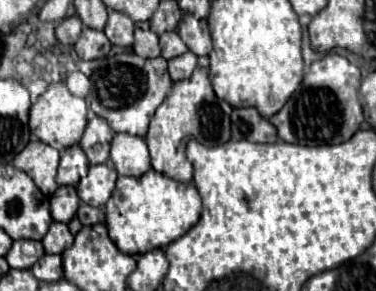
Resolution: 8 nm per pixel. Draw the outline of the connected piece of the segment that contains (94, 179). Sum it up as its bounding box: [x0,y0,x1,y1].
[77,165,117,207]

